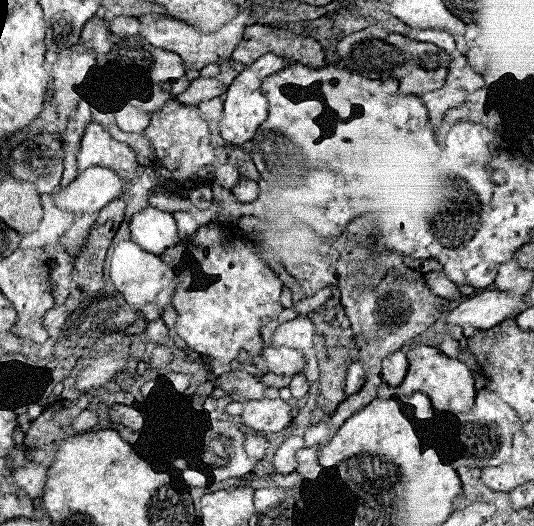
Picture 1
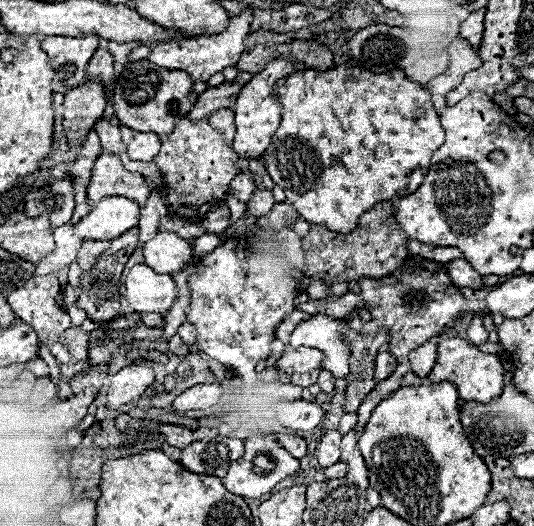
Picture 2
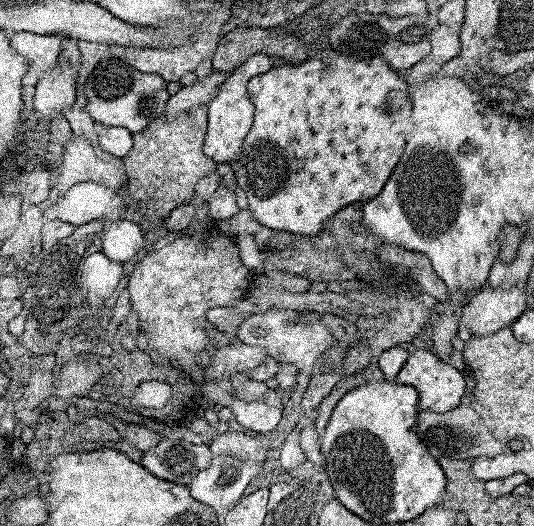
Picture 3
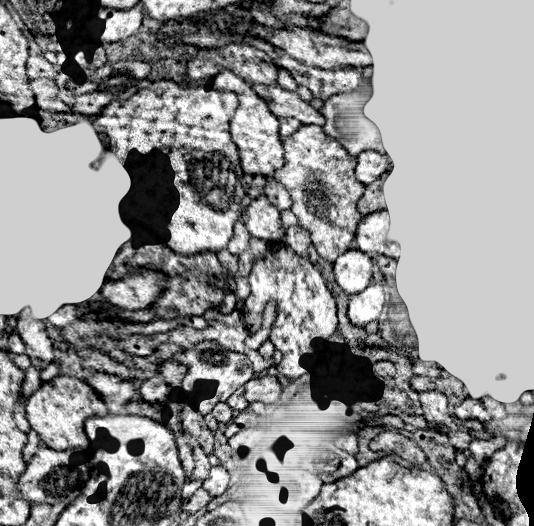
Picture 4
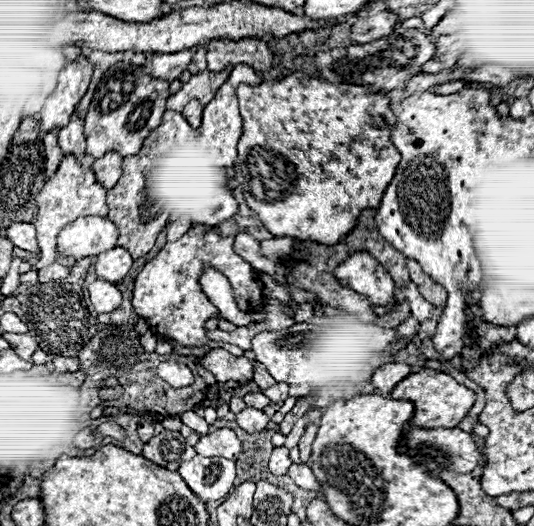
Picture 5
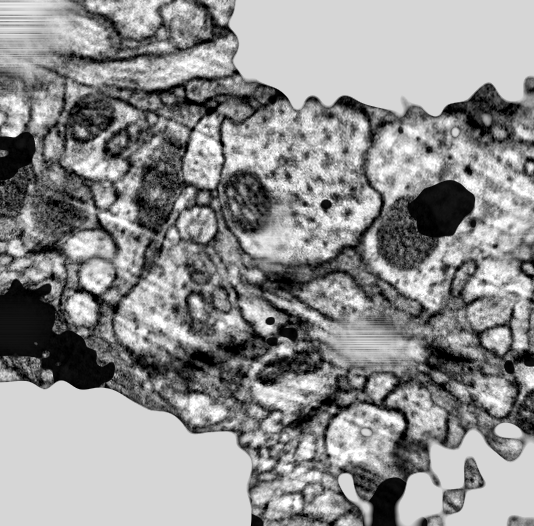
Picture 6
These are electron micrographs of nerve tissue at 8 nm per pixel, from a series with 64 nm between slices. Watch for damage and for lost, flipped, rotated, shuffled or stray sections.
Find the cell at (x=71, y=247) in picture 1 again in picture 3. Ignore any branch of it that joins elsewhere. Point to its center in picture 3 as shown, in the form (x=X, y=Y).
(x=55, y=230)

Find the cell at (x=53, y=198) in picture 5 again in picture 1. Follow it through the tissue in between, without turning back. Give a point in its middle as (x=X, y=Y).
(x=99, y=149)

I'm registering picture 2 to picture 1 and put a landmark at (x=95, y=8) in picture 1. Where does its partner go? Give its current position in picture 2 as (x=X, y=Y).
(x=98, y=42)

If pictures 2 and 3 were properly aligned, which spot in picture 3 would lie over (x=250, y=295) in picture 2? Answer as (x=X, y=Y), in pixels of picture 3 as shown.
(x=193, y=289)

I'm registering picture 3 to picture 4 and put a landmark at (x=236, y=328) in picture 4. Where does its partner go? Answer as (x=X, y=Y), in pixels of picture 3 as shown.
(x=264, y=291)

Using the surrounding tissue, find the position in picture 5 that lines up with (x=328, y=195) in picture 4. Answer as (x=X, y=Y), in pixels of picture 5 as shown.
(x=145, y=192)

